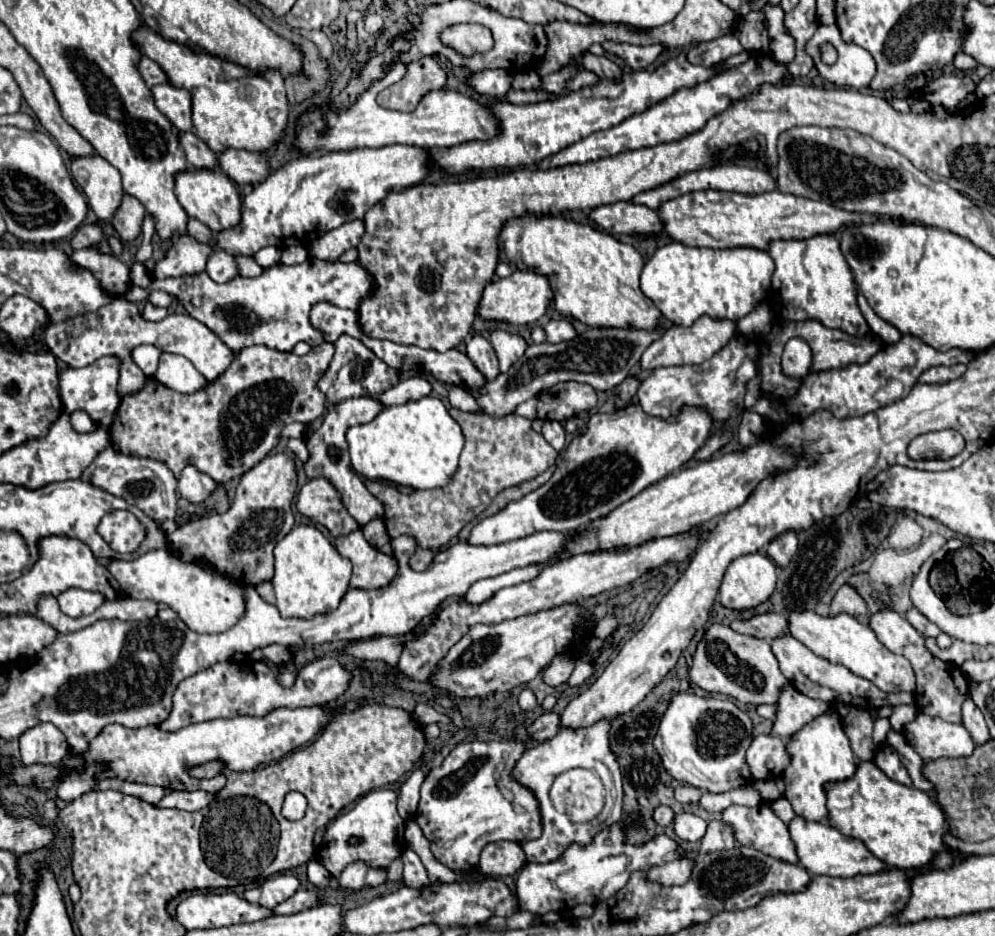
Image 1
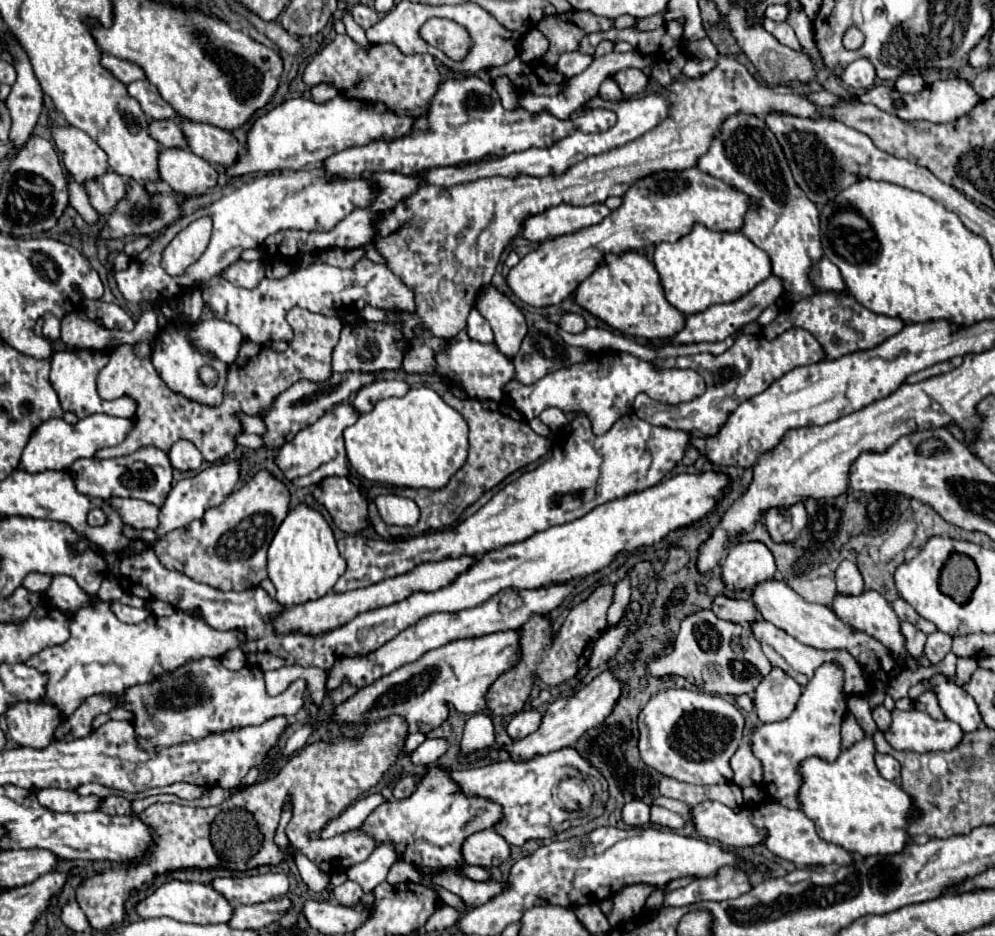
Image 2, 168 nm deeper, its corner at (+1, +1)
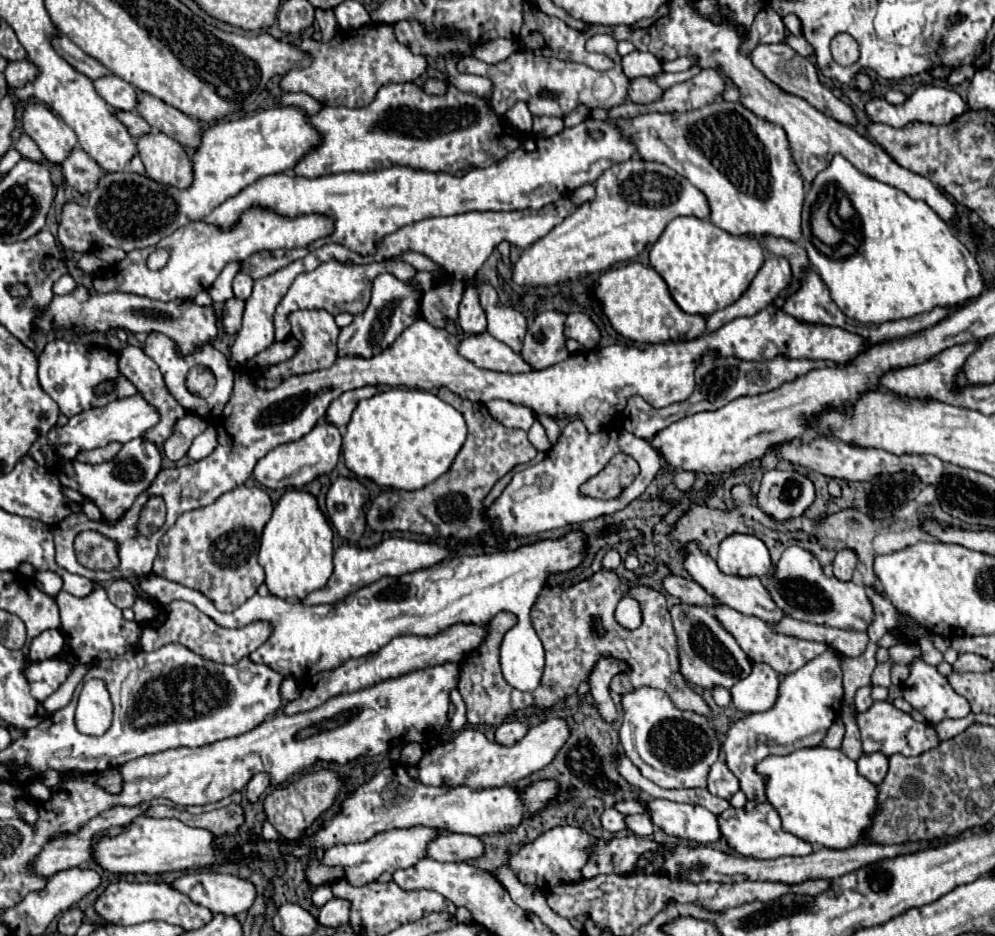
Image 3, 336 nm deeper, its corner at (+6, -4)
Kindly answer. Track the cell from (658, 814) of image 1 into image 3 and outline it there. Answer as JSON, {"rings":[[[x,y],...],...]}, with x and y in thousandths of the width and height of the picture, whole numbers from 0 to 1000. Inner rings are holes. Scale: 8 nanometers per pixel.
{"rings":[[[606,864],[606,869],[604,869],[604,881],[606,881],[606,886],[610,886],[614,890],[620,890],[620,888],[628,886],[626,875],[628,873],[618,864]]]}

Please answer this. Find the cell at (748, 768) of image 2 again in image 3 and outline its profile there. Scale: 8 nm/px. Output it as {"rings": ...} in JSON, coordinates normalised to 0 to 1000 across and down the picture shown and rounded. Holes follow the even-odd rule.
{"rings":[[[727,807],[717,815],[713,824],[711,843],[715,845],[715,849],[727,851],[727,854],[735,854],[735,849],[743,845],[743,834],[739,832],[739,828],[735,828],[735,824],[731,824],[731,817],[727,815]]]}

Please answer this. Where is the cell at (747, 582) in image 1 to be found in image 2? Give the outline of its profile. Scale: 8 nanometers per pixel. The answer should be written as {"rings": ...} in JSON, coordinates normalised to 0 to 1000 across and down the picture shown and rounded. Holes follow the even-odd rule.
{"rings":[[[766,579],[738,581],[728,596],[726,620],[732,630],[754,630],[756,626],[776,620],[780,611],[778,596]]]}

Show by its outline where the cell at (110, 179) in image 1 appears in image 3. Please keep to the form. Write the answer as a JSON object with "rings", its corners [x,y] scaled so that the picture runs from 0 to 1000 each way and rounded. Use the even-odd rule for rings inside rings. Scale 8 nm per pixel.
{"rings":[[[29,108],[23,116],[23,142],[29,144],[41,163],[53,172],[61,174],[67,161],[77,155],[77,144],[63,131],[61,125],[51,121],[43,110]]]}

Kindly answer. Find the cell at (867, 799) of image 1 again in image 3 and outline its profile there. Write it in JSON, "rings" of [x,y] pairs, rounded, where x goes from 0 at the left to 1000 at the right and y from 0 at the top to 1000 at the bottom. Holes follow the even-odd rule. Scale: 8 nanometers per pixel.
{"rings":[[[821,796],[801,800],[793,807],[773,807],[759,817],[759,824],[769,830],[769,849],[775,862],[783,869],[787,888],[797,890],[815,903],[831,907],[851,907],[867,899],[867,888],[871,888],[871,879],[875,879],[875,866],[879,866],[881,841],[871,837],[871,832],[861,826],[859,813],[855,813],[843,800]]]}

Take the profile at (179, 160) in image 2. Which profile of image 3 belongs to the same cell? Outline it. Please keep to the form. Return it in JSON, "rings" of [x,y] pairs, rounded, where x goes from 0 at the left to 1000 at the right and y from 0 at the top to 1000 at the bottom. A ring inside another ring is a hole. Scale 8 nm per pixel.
{"rings":[[[162,140],[146,142],[138,149],[138,161],[152,191],[180,202],[192,198],[192,170],[170,144]]]}

